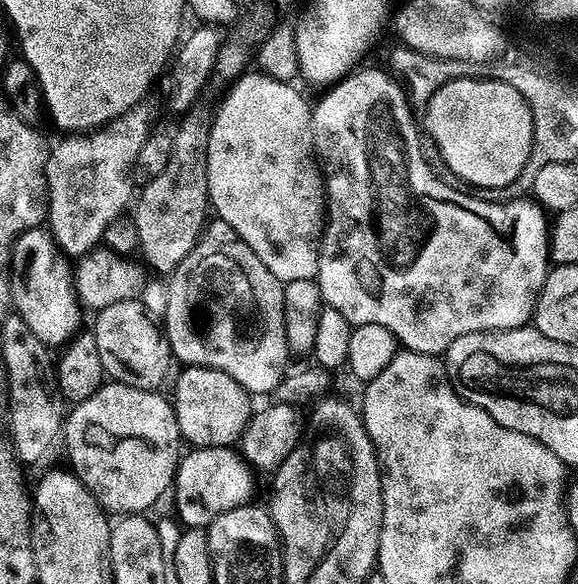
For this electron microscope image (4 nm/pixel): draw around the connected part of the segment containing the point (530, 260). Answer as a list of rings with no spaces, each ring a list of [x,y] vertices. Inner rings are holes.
[[[357,69],[355,72],[349,72],[335,84],[329,85],[327,89],[325,89],[328,91],[321,96],[320,103],[315,103],[315,105],[312,106],[312,135],[314,136],[316,157],[324,176],[324,189],[326,191],[326,225],[324,228],[324,236],[320,240],[320,259],[318,260],[318,272],[315,277],[316,283],[320,286],[321,299],[323,299],[330,308],[342,312],[342,316],[346,316],[346,320],[351,322],[353,327],[364,324],[382,324],[382,328],[390,328],[390,332],[394,332],[397,343],[399,343],[403,349],[413,350],[419,354],[443,355],[450,348],[450,344],[454,344],[454,340],[458,340],[458,336],[477,334],[478,332],[486,332],[487,330],[513,330],[519,326],[529,325],[529,323],[532,322],[532,313],[536,310],[536,297],[539,296],[542,284],[546,280],[550,269],[550,222],[549,219],[544,219],[544,217],[546,217],[544,207],[535,200],[512,200],[516,202],[510,203],[509,206],[499,206],[498,203],[487,202],[484,198],[471,198],[470,195],[463,194],[460,190],[455,190],[450,183],[443,182],[443,180],[432,171],[431,164],[424,159],[424,154],[420,151],[421,131],[418,129],[418,126],[418,131],[416,131],[416,126],[412,123],[412,116],[414,116],[414,114],[406,103],[405,95],[399,90],[400,95],[399,92],[388,83],[389,75],[387,73],[384,75],[376,70],[359,70],[360,69]]]

